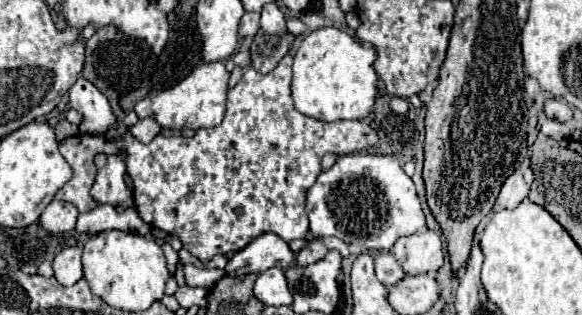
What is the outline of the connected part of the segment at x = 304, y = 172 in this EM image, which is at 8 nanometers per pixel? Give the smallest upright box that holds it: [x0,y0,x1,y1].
[56,56,378,260]

